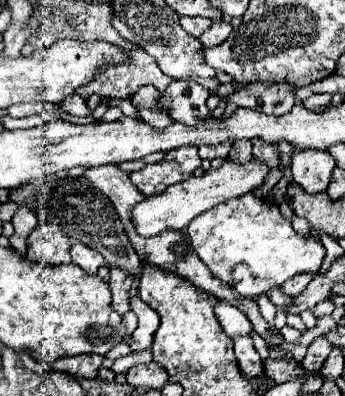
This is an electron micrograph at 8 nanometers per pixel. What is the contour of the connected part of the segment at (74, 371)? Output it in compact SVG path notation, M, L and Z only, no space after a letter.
M74 355L68 359L58 359L50 367L54 371L64 371L64 373L74 375L74 377L96 379L98 369L102 367L102 361L104 361L104 357L100 357L100 355Z

